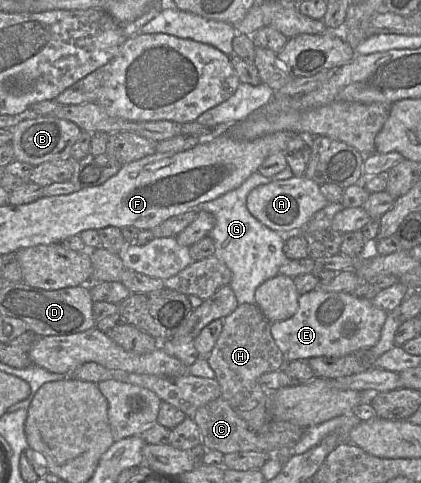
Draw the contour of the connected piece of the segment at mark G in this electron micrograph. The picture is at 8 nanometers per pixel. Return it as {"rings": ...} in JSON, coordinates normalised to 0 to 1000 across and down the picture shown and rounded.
{"rings":[[[686,344],[641,366],[625,364],[610,354],[596,360],[565,389],[454,433],[468,441],[489,437],[508,447],[511,468],[496,484],[508,499],[506,530],[546,557],[551,573],[542,592],[551,598],[568,631],[606,629],[603,609],[613,592],[660,569],[665,553],[689,540],[672,522],[677,491],[622,464],[591,439],[584,427],[587,406],[613,385],[679,373],[696,364]]]}

